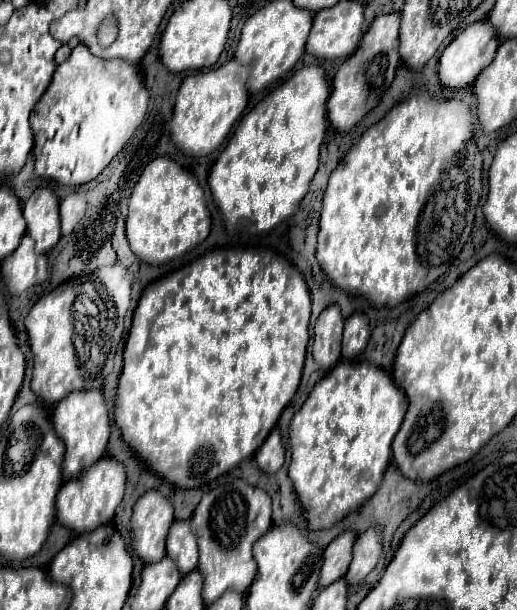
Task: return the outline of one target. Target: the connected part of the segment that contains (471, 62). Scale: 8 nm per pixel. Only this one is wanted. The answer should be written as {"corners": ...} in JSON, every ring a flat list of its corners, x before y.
{"corners":[[478,20,470,26,466,26,442,52,440,60,438,60,438,78,444,86,448,88,462,88,466,84,472,84,476,80,476,76,490,64,490,60,496,54,500,40,498,34,494,32,494,28,490,28,488,20]]}

